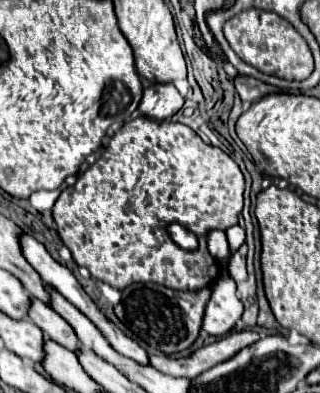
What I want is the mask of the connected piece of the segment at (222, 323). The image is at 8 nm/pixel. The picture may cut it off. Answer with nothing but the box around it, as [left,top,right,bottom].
[203,271,243,337]

